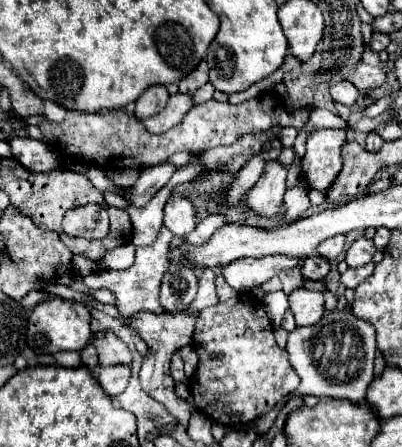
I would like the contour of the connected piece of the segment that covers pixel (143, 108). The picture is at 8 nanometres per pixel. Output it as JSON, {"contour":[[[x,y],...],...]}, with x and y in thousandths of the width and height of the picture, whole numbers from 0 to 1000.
{"contour":[[[378,190],[368,195],[338,226],[338,262],[343,266],[368,266],[388,253],[398,253],[408,239],[413,239],[413,226],[418,226],[423,208],[413,204],[413,195],[403,190]]]}

